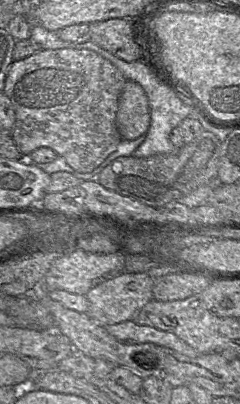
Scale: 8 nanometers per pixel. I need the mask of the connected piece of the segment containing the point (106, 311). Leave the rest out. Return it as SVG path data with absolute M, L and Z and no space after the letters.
M124 271L100 283L86 294L89 302L88 315L95 322L105 327L132 320L136 312L153 299L154 279L147 273L128 273Z

